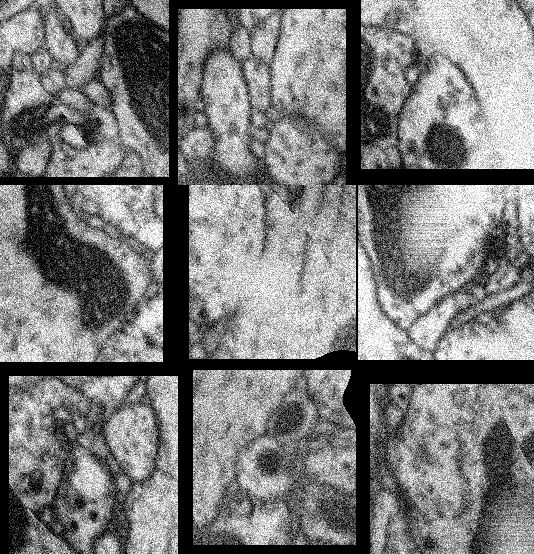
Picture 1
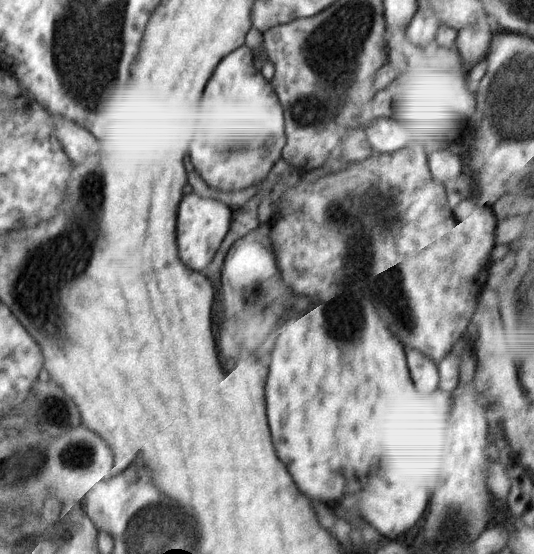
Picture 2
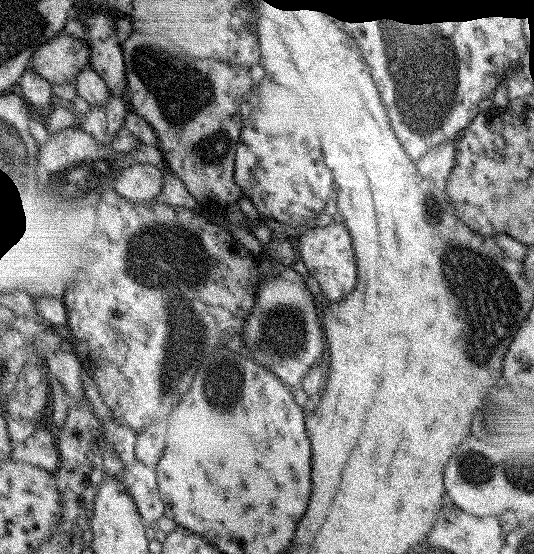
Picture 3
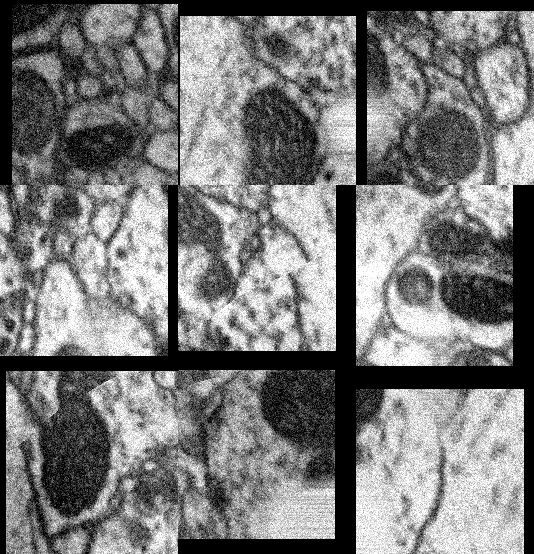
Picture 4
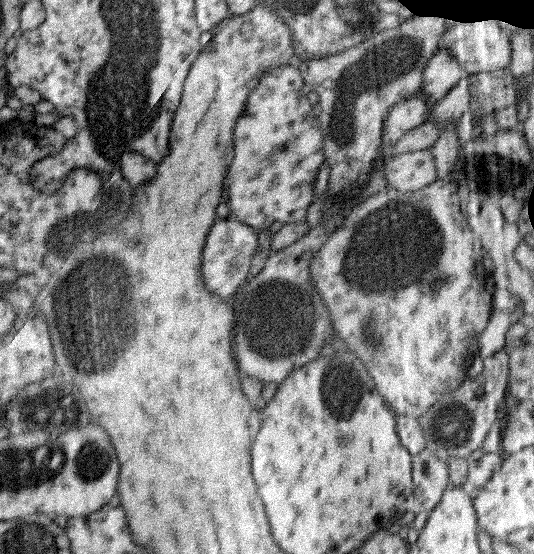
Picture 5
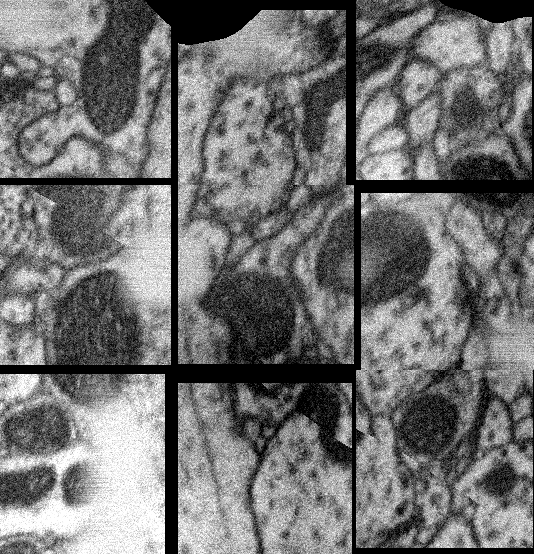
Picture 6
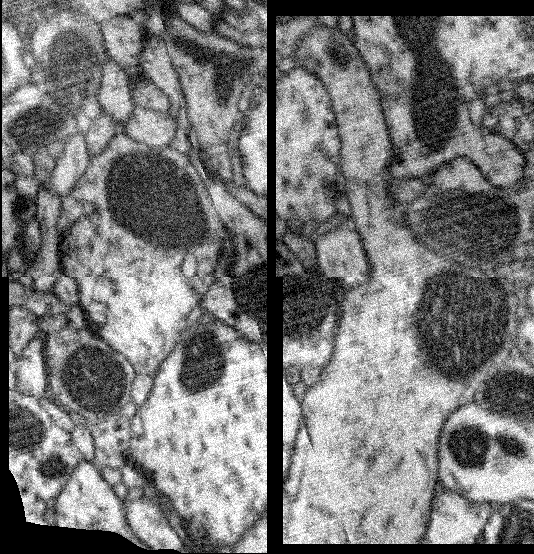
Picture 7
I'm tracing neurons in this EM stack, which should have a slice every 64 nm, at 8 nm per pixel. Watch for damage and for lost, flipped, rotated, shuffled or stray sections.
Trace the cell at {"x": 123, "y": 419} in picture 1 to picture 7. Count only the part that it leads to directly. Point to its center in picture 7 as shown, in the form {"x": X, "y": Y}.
{"x": 341, "y": 259}

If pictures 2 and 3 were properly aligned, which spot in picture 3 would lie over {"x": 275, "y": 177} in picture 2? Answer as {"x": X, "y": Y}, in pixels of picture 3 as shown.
{"x": 249, "y": 213}

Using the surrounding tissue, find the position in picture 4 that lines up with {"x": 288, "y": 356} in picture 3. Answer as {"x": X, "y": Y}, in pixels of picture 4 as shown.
{"x": 451, "y": 171}

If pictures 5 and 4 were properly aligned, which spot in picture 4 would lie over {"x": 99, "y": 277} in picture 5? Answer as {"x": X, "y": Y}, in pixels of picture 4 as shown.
{"x": 267, "y": 121}

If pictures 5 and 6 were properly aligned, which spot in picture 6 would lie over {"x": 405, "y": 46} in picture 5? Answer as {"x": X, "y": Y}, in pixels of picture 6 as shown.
{"x": 387, "y": 46}

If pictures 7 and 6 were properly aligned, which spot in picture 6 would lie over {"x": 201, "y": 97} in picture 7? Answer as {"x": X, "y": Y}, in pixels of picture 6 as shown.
{"x": 332, "y": 127}

